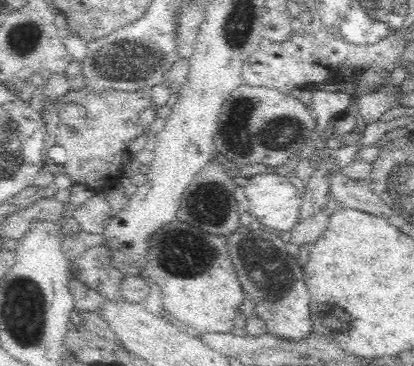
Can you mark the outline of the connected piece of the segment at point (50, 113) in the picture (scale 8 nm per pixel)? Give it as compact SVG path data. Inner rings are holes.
M88 86L83 88L69 90L66 94L59 97L58 102L62 106L81 105L87 115L85 115L85 131L83 129L72 128L62 116L60 116L60 106L51 105L43 108L41 113L43 114L44 121L47 122L47 138L43 140L43 155L46 157L47 151L54 145L61 145L65 151L67 151L67 161L63 164L54 162L52 159L48 159L49 170L54 176L60 173L69 175L69 179L73 184L87 185L87 187L94 191L107 191L118 185L120 180L124 176L123 165L127 162L127 150L126 143L133 141L139 134L145 134L147 130L144 130L139 125L139 115L143 113L145 107L152 106L152 100L149 90L135 90L131 92L117 91L115 89L107 89L101 91L101 93L95 93L91 91Z

